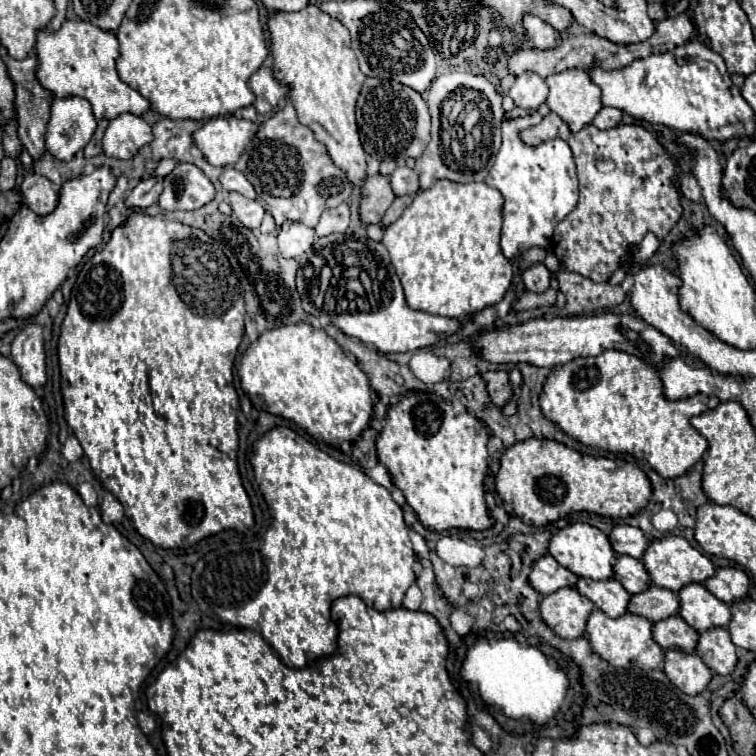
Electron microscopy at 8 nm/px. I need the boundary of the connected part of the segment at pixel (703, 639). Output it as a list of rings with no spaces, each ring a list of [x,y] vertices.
[[[712,627],[700,633],[696,655],[718,675],[728,675],[736,667],[736,645],[722,627]]]

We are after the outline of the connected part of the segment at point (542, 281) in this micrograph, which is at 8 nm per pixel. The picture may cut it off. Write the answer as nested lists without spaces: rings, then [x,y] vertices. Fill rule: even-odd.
[[[542,263],[526,269],[524,275],[522,275],[526,289],[528,291],[534,291],[534,293],[544,293],[550,287],[550,277],[552,277],[550,271]]]

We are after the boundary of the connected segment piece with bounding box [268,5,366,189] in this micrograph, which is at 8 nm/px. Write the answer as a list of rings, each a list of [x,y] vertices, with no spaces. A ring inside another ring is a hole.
[[[308,5],[296,13],[272,15],[268,27],[272,35],[274,77],[292,87],[290,99],[300,123],[310,127],[314,137],[326,145],[334,165],[346,173],[348,181],[362,189],[366,181],[366,151],[360,143],[354,107],[366,75],[360,71],[350,47],[348,29],[316,5]]]

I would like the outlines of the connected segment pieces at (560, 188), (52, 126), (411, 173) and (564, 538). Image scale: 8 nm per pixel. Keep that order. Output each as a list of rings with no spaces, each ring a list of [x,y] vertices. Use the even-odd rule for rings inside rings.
[[[528,115],[520,119],[510,119],[502,123],[502,147],[496,155],[496,163],[486,177],[490,187],[496,187],[504,195],[502,209],[502,253],[508,259],[514,259],[514,251],[526,251],[530,247],[550,247],[550,237],[554,227],[576,207],[578,201],[578,177],[576,165],[570,147],[560,137],[546,141],[538,147],[526,147],[518,141],[518,131],[538,125],[542,115]]]
[[[54,97],[46,125],[46,149],[60,161],[70,161],[96,131],[92,107],[82,97]]]
[[[406,165],[396,167],[396,171],[390,175],[390,183],[396,195],[408,195],[414,197],[416,193],[420,193],[420,181],[418,181],[418,173]]]
[[[572,523],[564,529],[558,529],[548,543],[548,553],[566,569],[576,573],[578,577],[590,577],[590,579],[610,579],[616,553],[600,529],[588,525],[588,523]]]

